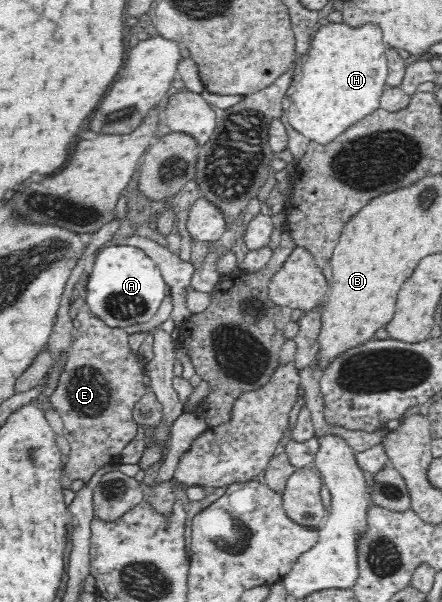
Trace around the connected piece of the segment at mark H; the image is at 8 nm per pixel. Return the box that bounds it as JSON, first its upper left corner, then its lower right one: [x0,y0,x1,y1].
[288,22,388,145]

